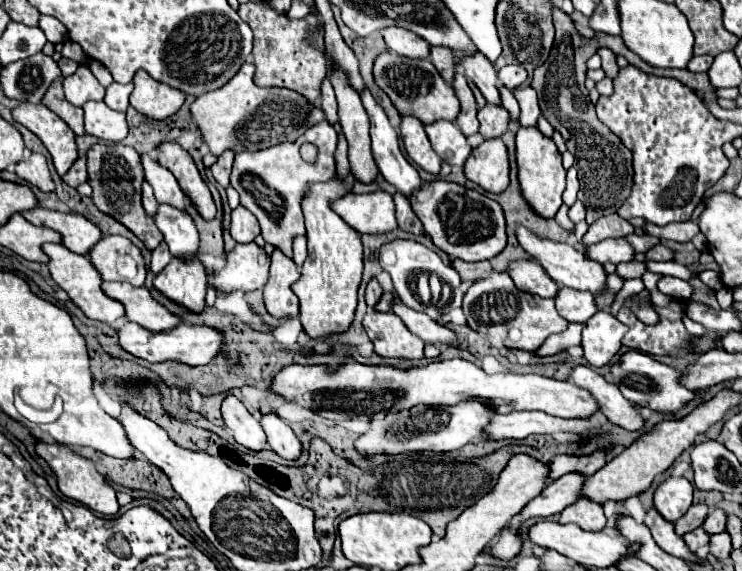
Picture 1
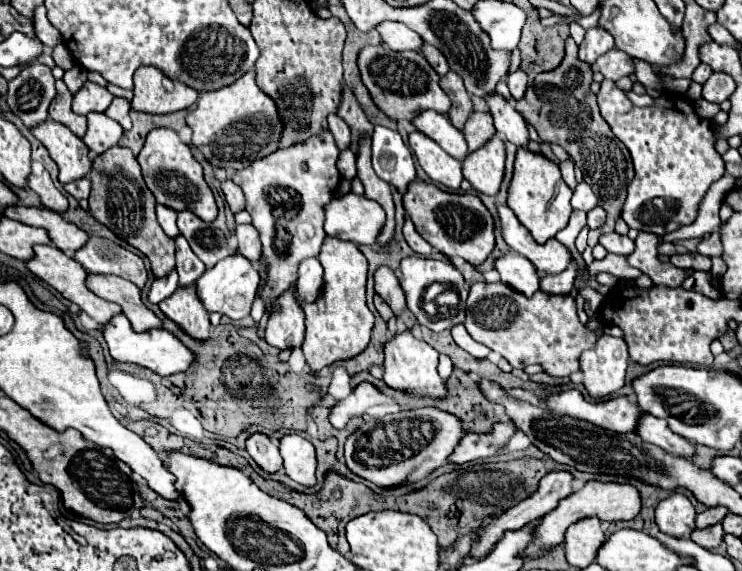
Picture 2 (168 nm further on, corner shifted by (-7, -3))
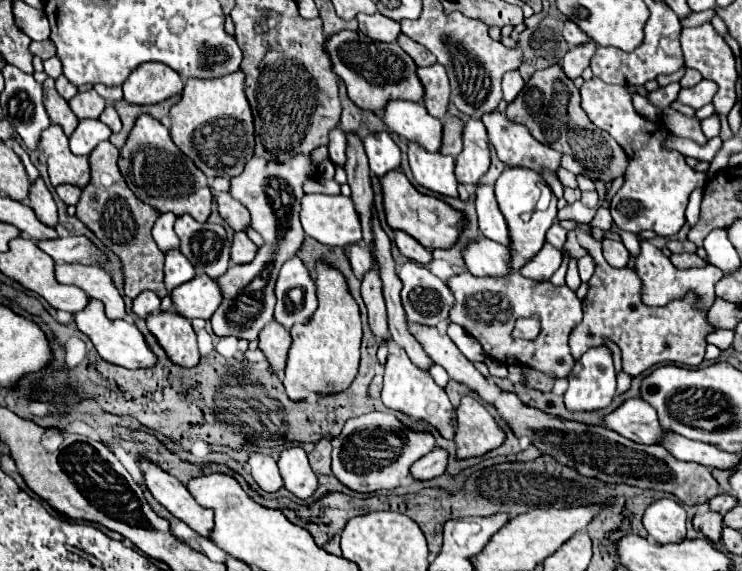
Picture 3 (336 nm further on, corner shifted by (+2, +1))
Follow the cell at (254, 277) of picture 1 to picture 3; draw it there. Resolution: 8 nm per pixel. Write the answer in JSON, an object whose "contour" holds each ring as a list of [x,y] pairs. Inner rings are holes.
{"contour":[[[197,274],[187,284],[181,284],[171,292],[175,310],[185,318],[203,318],[209,320],[223,302],[219,282],[215,278]]]}

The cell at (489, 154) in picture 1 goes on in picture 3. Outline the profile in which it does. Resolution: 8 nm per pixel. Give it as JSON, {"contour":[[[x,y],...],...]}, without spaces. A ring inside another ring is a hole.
{"contour":[[[467,120],[463,130],[463,152],[455,158],[455,176],[459,184],[475,186],[489,170],[489,138],[481,120]]]}

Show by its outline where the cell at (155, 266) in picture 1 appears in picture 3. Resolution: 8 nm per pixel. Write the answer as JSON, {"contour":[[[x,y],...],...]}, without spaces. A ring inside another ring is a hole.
{"contour":[[[141,292],[135,300],[133,300],[133,312],[141,318],[145,318],[149,312],[157,310],[161,306],[161,298],[155,296],[155,292]]]}

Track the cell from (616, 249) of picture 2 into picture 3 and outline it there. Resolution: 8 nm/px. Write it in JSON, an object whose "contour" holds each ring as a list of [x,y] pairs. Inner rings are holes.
{"contour":[[[603,238],[601,244],[603,244],[603,256],[605,256],[605,260],[607,260],[611,266],[615,266],[615,268],[627,266],[631,254],[629,254],[629,250],[625,248],[625,244],[623,244],[621,240]]]}

